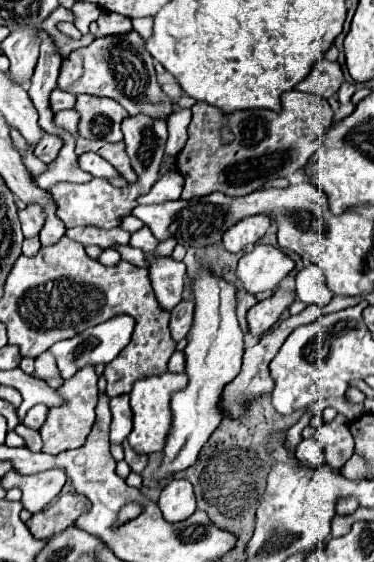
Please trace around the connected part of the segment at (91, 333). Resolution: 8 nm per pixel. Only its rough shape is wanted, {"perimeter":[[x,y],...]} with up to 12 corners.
{"perimeter":[[134,318],[106,320],[56,342],[62,378],[112,362],[130,342]]}

